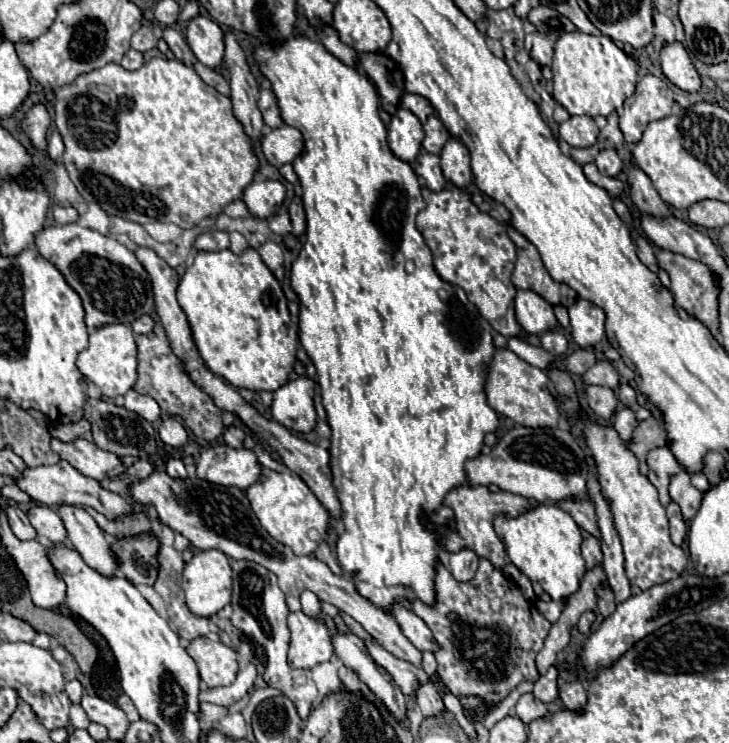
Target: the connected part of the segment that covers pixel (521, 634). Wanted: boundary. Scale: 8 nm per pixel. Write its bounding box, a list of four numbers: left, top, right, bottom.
[410,558,550,706]

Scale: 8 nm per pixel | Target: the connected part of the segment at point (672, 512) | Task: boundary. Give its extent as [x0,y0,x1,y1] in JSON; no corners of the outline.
[666,502,688,546]

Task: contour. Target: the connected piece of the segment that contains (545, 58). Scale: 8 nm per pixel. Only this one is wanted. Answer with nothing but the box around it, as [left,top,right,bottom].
[528,32,554,66]

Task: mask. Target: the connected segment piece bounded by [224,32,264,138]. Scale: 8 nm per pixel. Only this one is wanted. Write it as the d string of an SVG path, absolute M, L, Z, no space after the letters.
M228 32L226 34L226 64L230 66L230 88L232 88L232 104L234 104L234 116L244 124L244 130L250 138L260 138L262 134L262 114L256 106L258 100L258 84L250 72L250 66L246 62L246 56L236 42L236 38Z

